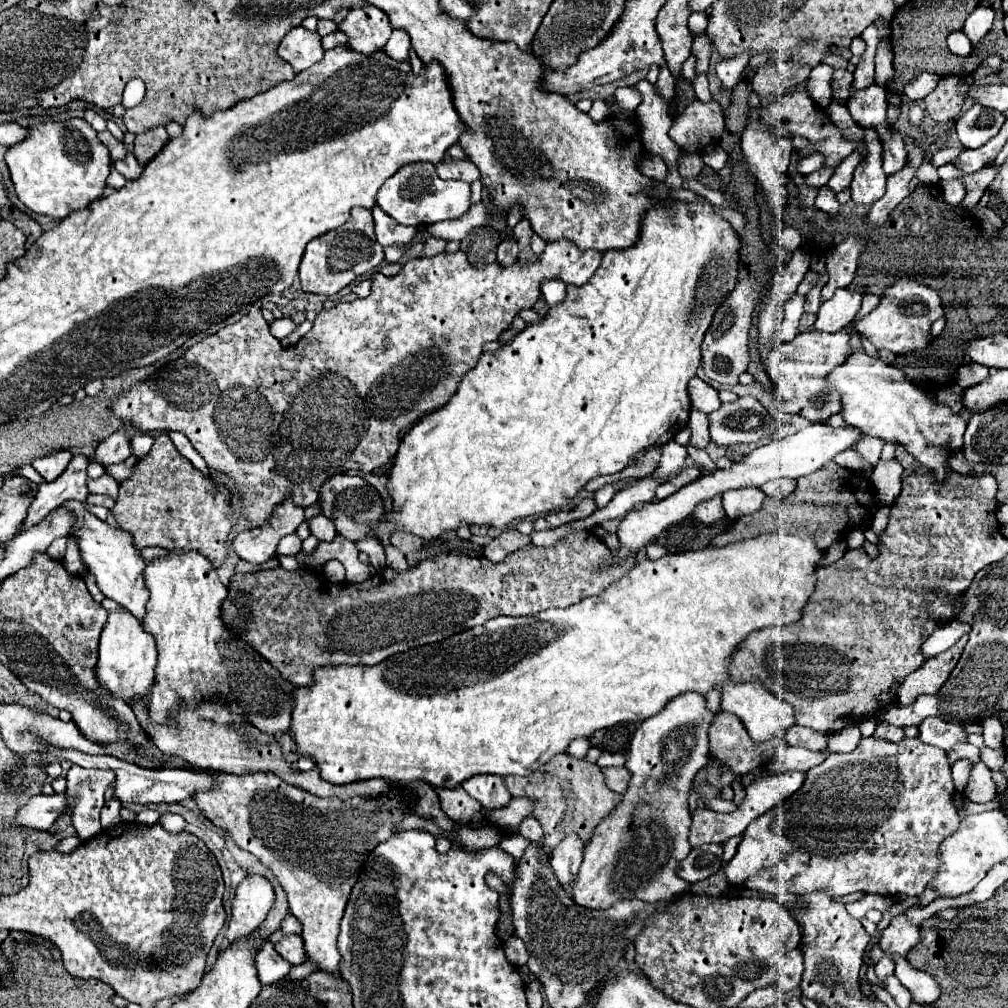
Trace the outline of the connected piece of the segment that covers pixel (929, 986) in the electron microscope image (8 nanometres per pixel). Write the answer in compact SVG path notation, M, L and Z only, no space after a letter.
M894 958L894 962L896 962L894 974L902 982L902 986L910 990L914 1002L934 1004L940 998L940 988L930 974L914 970L906 958Z

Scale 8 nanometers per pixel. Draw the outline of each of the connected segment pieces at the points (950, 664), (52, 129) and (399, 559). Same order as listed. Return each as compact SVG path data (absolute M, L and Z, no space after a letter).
M966 636L960 638L960 642L956 642L950 650L946 650L944 654L938 654L934 658L930 658L922 670L916 670L912 672L904 684L900 686L900 692L898 692L898 702L902 702L902 706L908 706L912 702L916 702L918 696L922 694L936 694L944 682L948 680L950 672L954 670L962 650L964 650L964 644L966 644Z
M78 118L78 132L70 132L64 122L48 122L48 124L34 124L28 128L26 140L12 146L6 154L6 164L10 168L10 178L20 202L36 214L52 216L52 218L66 218L70 212L90 206L94 200L100 200L106 188L106 178L110 172L112 160L108 158L108 150L100 146L96 132Z
M386 546L386 568L392 568L394 572L406 572L408 568L404 554L394 546Z

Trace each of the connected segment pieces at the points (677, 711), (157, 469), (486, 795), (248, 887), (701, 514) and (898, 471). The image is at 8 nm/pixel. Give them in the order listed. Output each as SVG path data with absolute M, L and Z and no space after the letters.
M688 692L670 700L656 716L644 720L632 736L630 752L626 756L626 770L630 772L630 784L624 792L620 806L616 806L596 826L592 838L584 846L584 860L572 886L572 898L584 908L606 910L618 900L640 898L644 902L656 902L662 898L674 900L690 892L690 884L676 876L680 860L690 854L688 832L690 832L690 810L688 794L692 790L694 774L708 762L708 726L714 714L706 708L706 698Z
M160 432L154 436L154 444L152 444L152 450L148 452L148 456L138 460L132 478L128 478L124 484L120 484L120 492L118 492L116 506L112 508L112 516L116 518L120 530L126 530L134 536L136 548L160 546L160 548L166 548L172 552L196 550L210 560L212 568L220 568L228 560L226 542L228 542L230 530L236 524L236 518L234 518L230 502L228 502L228 494L230 494L230 490L226 486L218 484L216 478L204 476L184 456L178 454L172 440L168 438L168 432Z
M480 774L476 778L470 778L462 784L462 788L472 798L476 798L484 808L504 808L512 798L502 778L496 778L492 774Z
M246 876L236 888L232 900L232 914L226 928L226 938L234 944L240 938L250 936L264 922L274 904L274 890L262 876Z
M716 496L712 500L706 500L706 502L700 502L694 510L694 516L704 522L704 524L714 524L718 522L720 518L724 518L724 508L722 508L722 498Z
M880 460L870 476L870 484L876 488L878 500L882 504L892 504L896 496L900 494L900 482L902 482L902 466L896 460L884 462Z

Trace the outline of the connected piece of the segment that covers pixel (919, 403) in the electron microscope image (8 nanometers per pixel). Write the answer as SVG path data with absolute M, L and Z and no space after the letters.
M872 293L864 294L861 309L852 324L846 326L852 330L852 342L856 342L856 354L838 366L828 376L828 386L836 388L842 396L842 416L848 426L862 430L862 434L876 436L884 442L902 444L920 466L932 472L936 482L946 480L946 462L948 454L962 448L962 436L966 430L966 420L960 414L954 414L946 404L930 400L912 380L904 376L904 372L896 366L882 362L880 358L870 358L862 344L860 336L854 330L856 320L870 313L880 302L880 296Z

